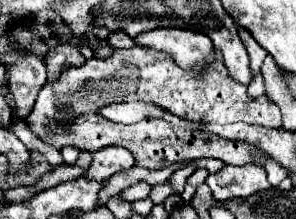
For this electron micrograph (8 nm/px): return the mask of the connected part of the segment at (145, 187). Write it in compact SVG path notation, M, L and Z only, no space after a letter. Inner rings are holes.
M137 182L135 186L131 186L131 188L123 190L123 192L121 192L121 198L123 198L123 200L127 200L127 202L143 200L143 198L147 198L149 190L151 190L151 186L149 186L149 184L145 184L145 182Z

